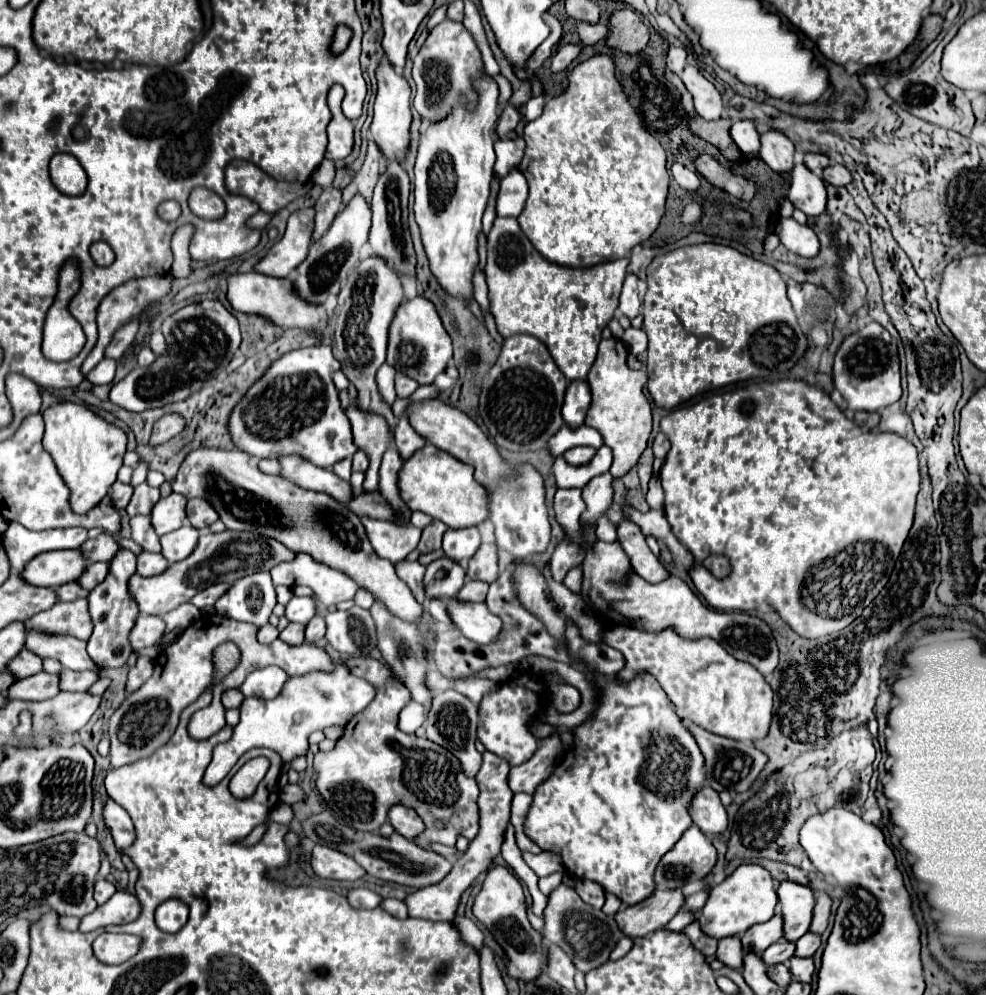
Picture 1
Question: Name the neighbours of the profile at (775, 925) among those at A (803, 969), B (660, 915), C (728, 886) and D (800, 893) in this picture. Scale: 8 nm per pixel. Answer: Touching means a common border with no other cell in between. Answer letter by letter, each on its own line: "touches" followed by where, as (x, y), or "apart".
A: apart
B: apart
C: touches (758, 923)
D: touches (782, 923)

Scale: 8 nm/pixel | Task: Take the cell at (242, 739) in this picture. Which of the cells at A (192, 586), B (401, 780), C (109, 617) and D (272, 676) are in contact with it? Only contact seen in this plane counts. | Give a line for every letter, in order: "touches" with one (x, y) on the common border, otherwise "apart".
A: apart
B: touches (367, 682)
C: apart
D: touches (272, 698)

